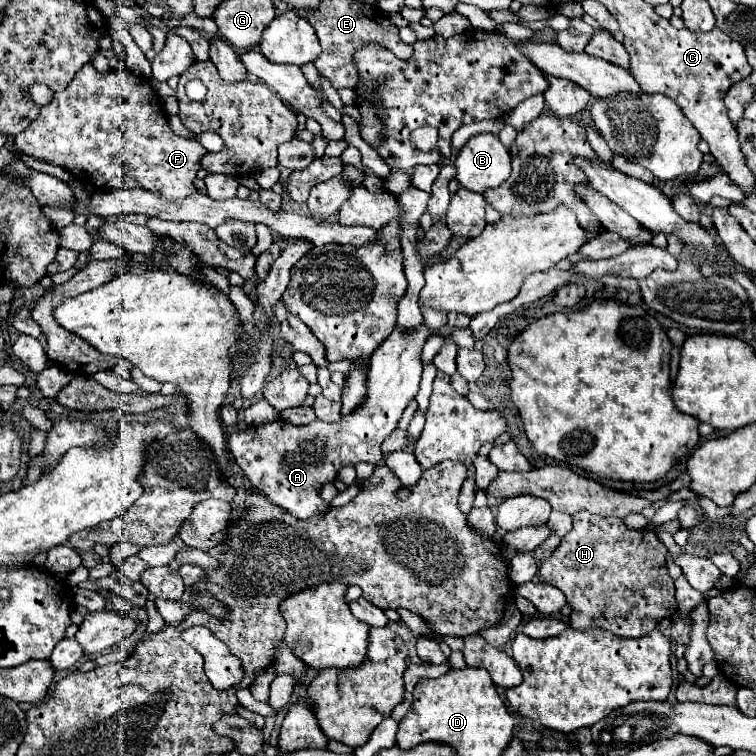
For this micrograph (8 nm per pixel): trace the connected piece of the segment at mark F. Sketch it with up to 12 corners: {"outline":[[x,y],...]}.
{"outline":[[82,65],[14,143],[102,189],[194,193],[150,81]]}

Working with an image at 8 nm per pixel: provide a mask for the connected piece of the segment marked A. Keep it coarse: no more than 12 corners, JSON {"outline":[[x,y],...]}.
{"outline":[[396,327],[370,357],[366,401],[336,423],[252,425],[228,439],[252,487],[296,519],[320,485],[380,463],[416,397],[430,335]]}

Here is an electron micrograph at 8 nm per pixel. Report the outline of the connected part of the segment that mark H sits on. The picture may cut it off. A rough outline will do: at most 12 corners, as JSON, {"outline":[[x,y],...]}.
{"outline":[[578,511],[540,577],[572,629],[644,637],[676,611],[654,531]]}

